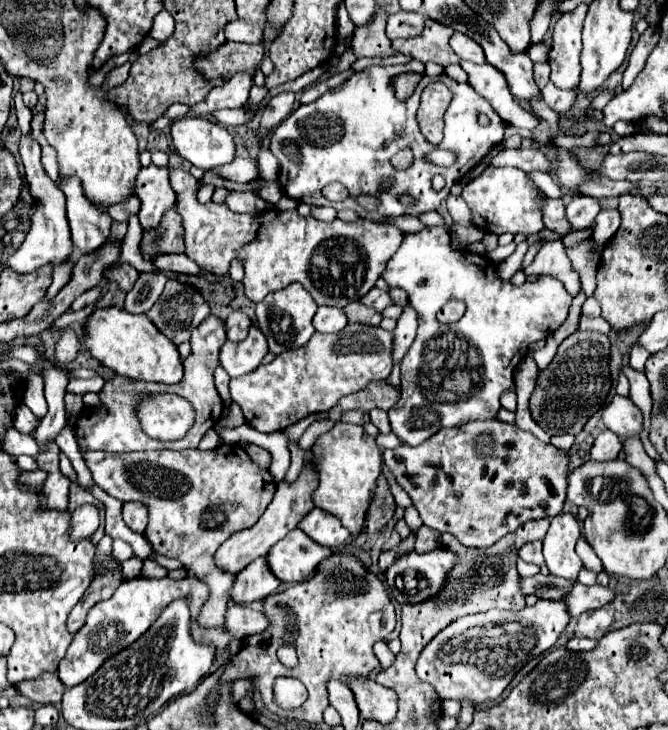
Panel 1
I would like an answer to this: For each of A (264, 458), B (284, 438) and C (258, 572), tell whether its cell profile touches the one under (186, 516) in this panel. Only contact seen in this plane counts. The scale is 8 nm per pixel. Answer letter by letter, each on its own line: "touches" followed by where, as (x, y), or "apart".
A: touches (254, 462)
B: touches (272, 476)
C: touches (230, 588)

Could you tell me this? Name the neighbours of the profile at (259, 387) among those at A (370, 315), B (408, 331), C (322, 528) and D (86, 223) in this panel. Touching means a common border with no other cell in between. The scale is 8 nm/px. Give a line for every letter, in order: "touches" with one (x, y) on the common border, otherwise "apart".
A: touches (363, 324)
B: touches (391, 349)
C: apart
D: apart

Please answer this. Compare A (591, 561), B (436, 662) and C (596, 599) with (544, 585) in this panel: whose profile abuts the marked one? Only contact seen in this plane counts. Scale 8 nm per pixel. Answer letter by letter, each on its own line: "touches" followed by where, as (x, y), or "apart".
A: apart
B: touches (549, 599)
C: touches (567, 591)

